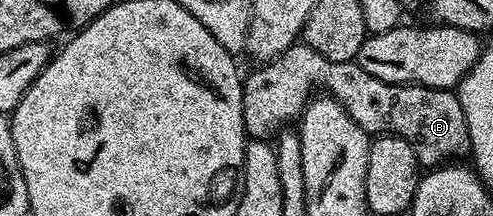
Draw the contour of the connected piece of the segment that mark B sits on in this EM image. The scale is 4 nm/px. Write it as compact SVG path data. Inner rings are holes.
M297 41L290 49L286 49L278 57L261 62L252 72L247 72L243 80L244 100L242 101L242 117L244 118L245 132L252 139L271 140L280 134L289 125L295 124L303 115L305 107L313 98L315 87L321 87L321 92L327 93L336 99L354 117L358 126L367 131L369 136L397 135L412 144L416 151L416 158L425 168L435 169L445 161L456 161L459 155L467 156L468 126L466 125L466 113L462 113L462 105L458 101L455 90L443 91L433 87L423 87L417 83L387 83L378 81L378 77L370 77L366 69L362 69L356 62L335 63L322 53L310 49L308 44Z

